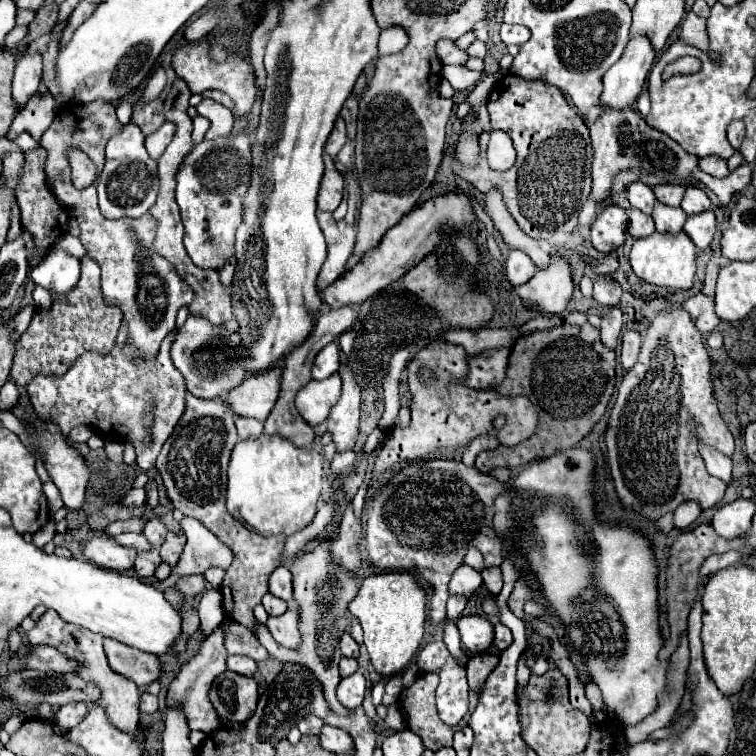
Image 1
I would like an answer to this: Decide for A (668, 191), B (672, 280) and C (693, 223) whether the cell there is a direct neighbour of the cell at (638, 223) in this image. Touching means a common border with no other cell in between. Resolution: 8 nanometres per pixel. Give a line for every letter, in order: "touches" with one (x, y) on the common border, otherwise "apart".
A: apart
B: touches (646, 236)
C: apart

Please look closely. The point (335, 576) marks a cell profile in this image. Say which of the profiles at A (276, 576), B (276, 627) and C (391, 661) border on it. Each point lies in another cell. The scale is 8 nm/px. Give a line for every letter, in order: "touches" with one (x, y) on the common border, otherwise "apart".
A: touches (291, 581)
B: touches (298, 629)
C: touches (350, 601)

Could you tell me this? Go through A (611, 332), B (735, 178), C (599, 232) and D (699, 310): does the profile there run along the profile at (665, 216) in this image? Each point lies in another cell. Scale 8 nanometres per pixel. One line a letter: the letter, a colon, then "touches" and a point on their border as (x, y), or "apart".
A: apart
B: apart
C: apart
D: apart

